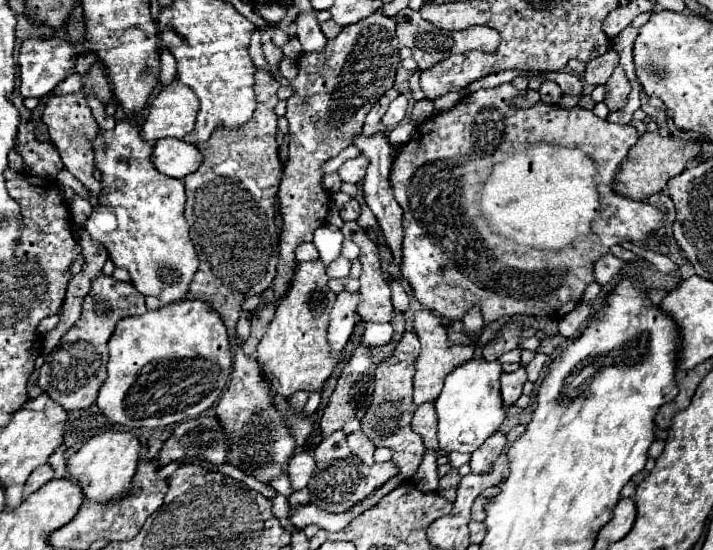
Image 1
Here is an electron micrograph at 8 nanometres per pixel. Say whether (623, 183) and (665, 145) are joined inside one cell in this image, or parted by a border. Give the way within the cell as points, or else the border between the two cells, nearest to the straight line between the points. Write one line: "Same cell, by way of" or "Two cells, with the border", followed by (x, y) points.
Same cell, by way of (649, 172)

